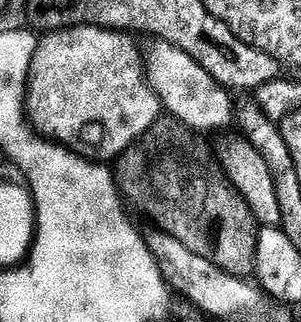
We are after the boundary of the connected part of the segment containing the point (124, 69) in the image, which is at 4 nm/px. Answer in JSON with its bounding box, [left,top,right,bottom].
[25,26,161,156]

